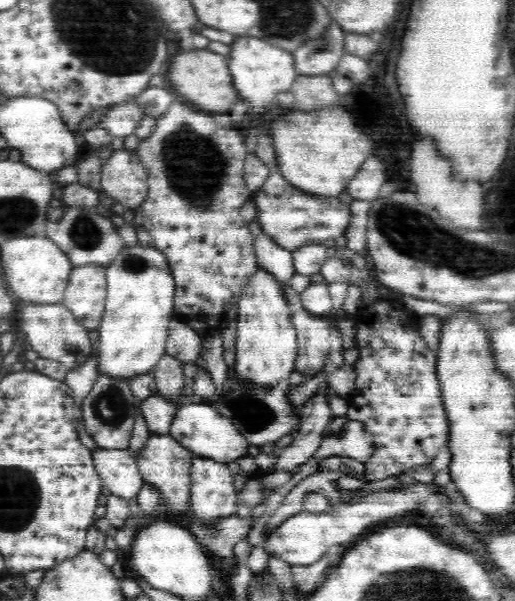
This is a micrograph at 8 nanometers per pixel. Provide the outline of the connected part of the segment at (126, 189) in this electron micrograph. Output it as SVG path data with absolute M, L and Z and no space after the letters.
M113 150L103 163L100 181L105 194L134 211L148 195L146 168L135 151Z

